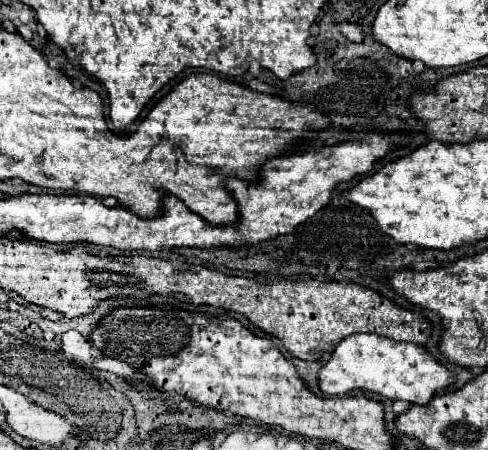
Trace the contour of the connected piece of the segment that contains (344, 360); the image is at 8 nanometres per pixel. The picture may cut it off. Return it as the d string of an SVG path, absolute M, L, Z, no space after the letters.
M352 334L340 340L330 360L318 370L318 388L330 396L342 396L352 390L366 390L390 400L406 400L410 404L428 404L430 398L454 382L452 374L436 362L424 346L412 342L396 342L376 334Z

